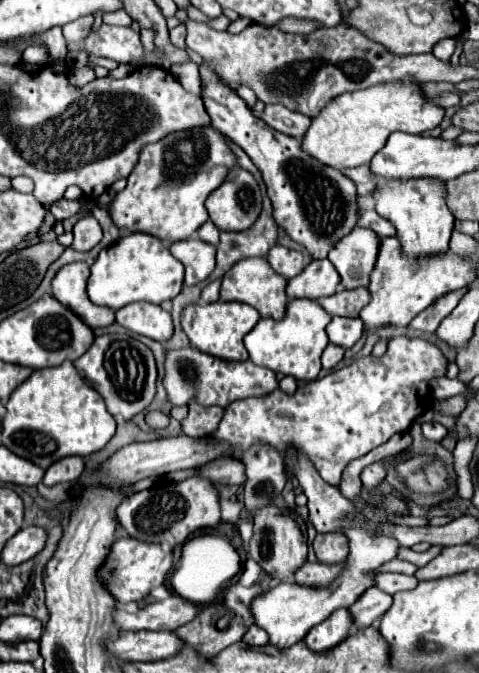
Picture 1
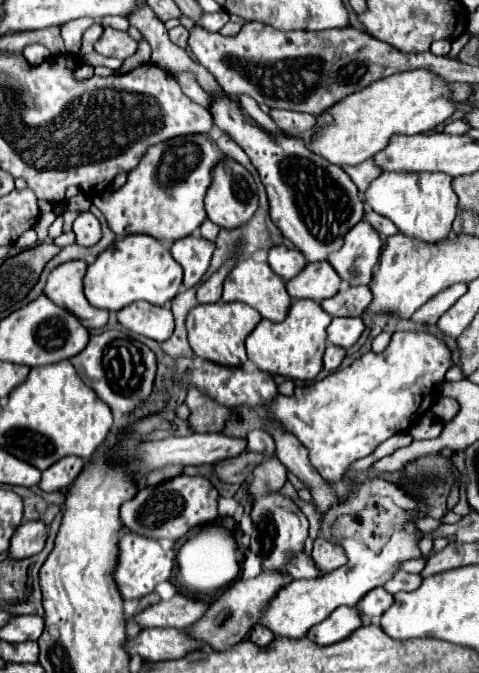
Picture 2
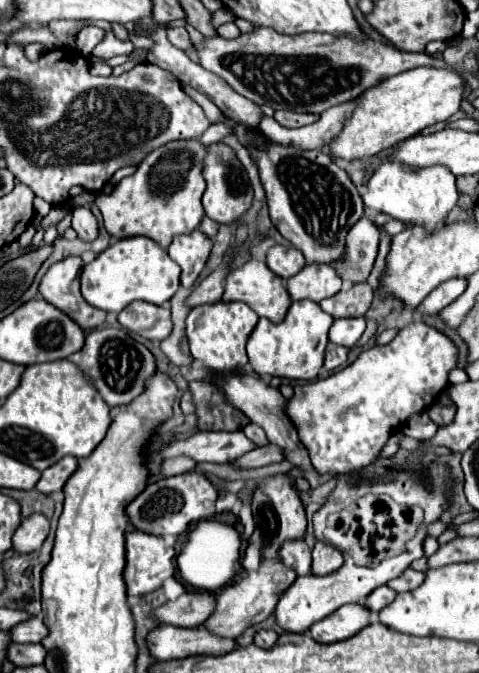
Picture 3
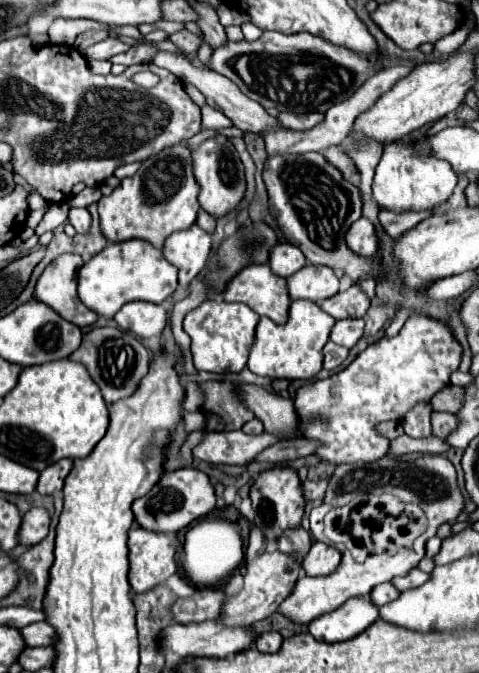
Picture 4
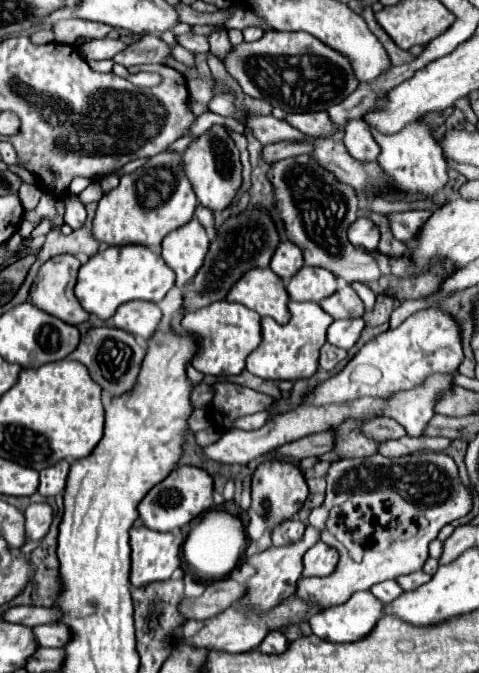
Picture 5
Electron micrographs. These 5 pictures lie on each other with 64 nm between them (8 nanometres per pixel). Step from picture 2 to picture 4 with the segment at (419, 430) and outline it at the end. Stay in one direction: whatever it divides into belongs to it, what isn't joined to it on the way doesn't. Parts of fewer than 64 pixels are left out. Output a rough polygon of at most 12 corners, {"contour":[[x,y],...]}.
{"contour":[[430,404],[414,406],[402,428],[412,438],[432,436]]}

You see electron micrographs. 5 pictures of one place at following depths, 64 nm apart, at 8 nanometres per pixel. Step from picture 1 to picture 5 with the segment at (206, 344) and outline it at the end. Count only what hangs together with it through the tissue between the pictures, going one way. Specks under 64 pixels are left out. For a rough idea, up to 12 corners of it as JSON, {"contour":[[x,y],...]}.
{"contour":[[212,302],[186,312],[202,374],[240,374],[260,344],[260,316]]}

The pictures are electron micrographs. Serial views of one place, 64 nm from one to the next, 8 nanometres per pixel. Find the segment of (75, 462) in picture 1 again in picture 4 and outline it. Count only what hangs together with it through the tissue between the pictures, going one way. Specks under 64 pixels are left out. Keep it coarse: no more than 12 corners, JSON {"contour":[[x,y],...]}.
{"contour":[[58,460],[40,472],[36,490],[52,494],[62,490],[72,460]]}

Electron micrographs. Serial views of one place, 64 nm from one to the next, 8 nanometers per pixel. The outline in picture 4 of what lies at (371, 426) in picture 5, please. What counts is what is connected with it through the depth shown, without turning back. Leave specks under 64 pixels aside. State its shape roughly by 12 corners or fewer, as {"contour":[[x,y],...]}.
{"contour":[[400,422],[380,424],[380,434],[394,440],[404,434]]}

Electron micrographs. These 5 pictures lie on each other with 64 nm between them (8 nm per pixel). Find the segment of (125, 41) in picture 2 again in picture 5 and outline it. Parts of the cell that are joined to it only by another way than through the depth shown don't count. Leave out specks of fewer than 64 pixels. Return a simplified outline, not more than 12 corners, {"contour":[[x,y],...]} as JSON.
{"contour":[[120,38],[88,40],[82,46],[86,60],[114,58],[128,44]]}

